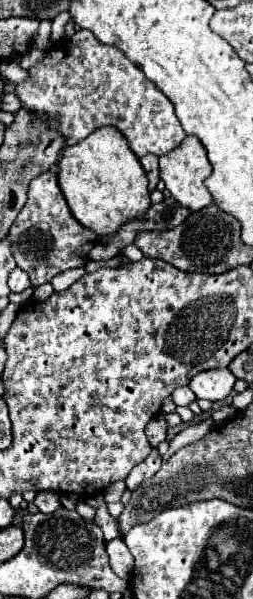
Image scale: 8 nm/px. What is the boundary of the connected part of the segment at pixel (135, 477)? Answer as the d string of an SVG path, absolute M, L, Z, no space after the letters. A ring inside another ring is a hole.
M153 449L153 451L149 453L149 457L147 457L143 463L135 465L133 471L127 475L127 479L125 479L127 489L129 489L129 491L135 491L145 479L153 477L153 475L159 471L159 467L161 467L161 455L157 453L157 449Z

